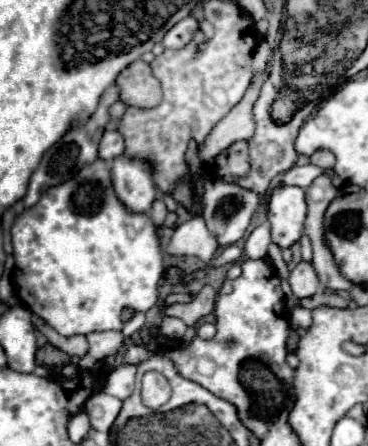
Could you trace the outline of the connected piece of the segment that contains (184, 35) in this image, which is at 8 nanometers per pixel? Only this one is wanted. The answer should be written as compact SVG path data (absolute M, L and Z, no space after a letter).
M185 17L185 19L181 19L177 25L173 25L167 33L165 33L165 37L163 37L163 45L167 47L167 49L179 49L179 47L183 47L183 45L187 45L189 41L191 41L191 37L193 37L193 33L199 29L199 23L197 23L197 19L193 19L193 17Z

